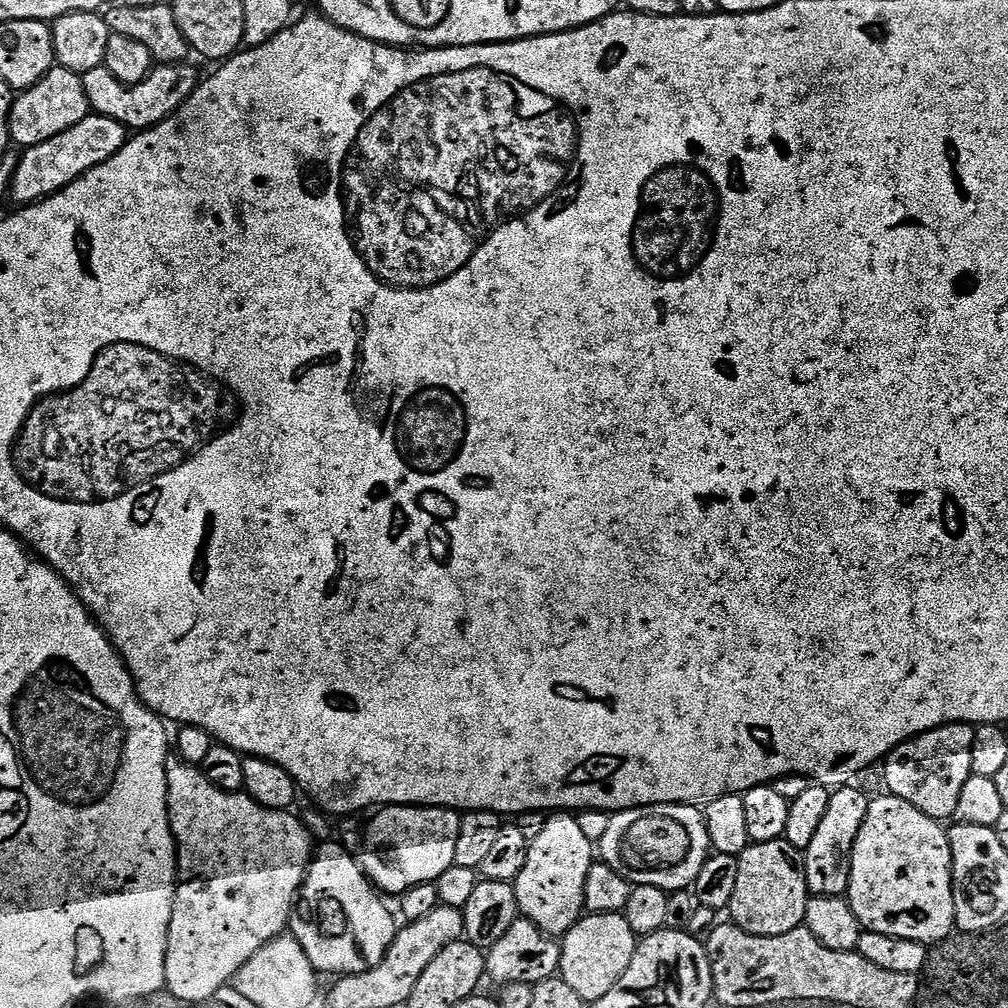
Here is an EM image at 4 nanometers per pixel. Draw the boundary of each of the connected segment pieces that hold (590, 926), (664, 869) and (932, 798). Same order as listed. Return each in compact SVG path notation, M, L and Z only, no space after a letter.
M621 913L585 915L562 938L559 975L584 1001L602 998L602 994L614 990L618 978L626 974L626 966L630 966L630 958L634 958L637 943L638 937Z
M651 804L611 813L606 834L598 843L599 859L606 866L610 866L610 870L618 870L618 874L622 874L622 878L626 878L629 884L658 886L669 894L683 888L692 888L698 874L702 874L702 866L709 855L710 845L704 813L694 804Z
M943 724L899 744L882 764L887 795L910 802L910 806L930 818L951 821L958 810L962 786L966 786L973 775L970 754L974 750L975 733L976 728L971 724Z

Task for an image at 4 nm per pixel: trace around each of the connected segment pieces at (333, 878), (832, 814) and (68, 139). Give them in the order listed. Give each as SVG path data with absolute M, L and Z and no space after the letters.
M333 842L333 844L324 844L315 849L312 861L309 862L308 864L308 873L306 874L306 878L304 879L304 884L300 888L300 894L299 897L296 901L296 907L292 909L292 919L290 921L290 935L292 935L293 938L296 939L298 942L298 946L302 946L302 950L306 950L306 958L310 958L310 962L312 963L313 966L315 966L317 973L324 974L324 972L329 972L330 975L332 975L332 978L339 978L341 976L353 976L354 974L362 974L366 969L368 968L373 968L374 966L378 966L382 962L382 958L386 958L386 954L390 950L390 946L394 942L394 938L396 937L397 931L398 931L398 923L396 924L397 917L394 915L392 917L392 912L390 909L387 908L386 905L384 905L384 900L385 897L381 895L381 893L378 891L377 887L375 884L372 883L371 880L368 879L367 874L360 869L360 862L359 859L349 849L345 848L343 844L339 842Z
M840 786L832 792L830 806L826 806L826 818L822 818L822 826L818 826L814 842L810 842L810 846L803 853L806 882L812 896L843 897L847 893L854 842L862 830L862 822L866 822L870 799L869 793L866 794L856 787Z
M89 114L78 122L78 126L70 126L70 130L62 130L62 134L49 138L47 142L38 142L38 146L23 149L12 172L13 205L37 204L39 200L70 186L70 182L82 178L82 174L94 170L94 166L100 166L106 158L112 158L118 150L122 150L129 138L129 129L122 121Z

